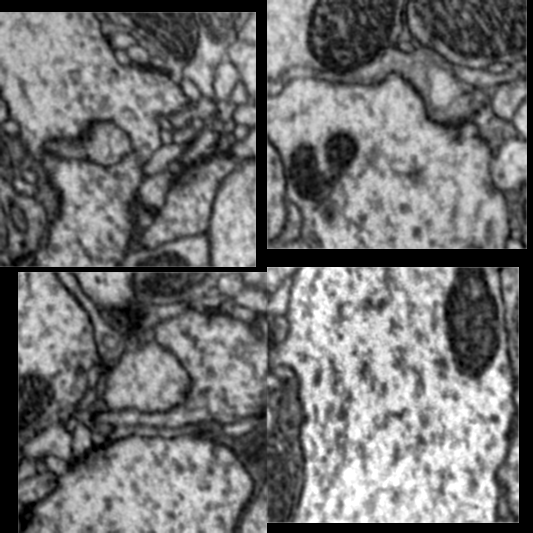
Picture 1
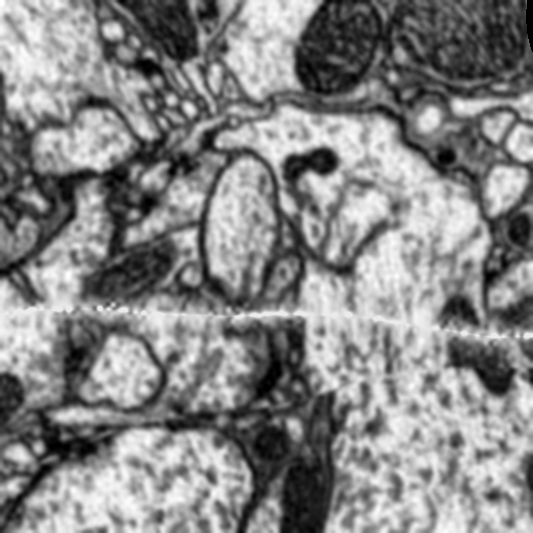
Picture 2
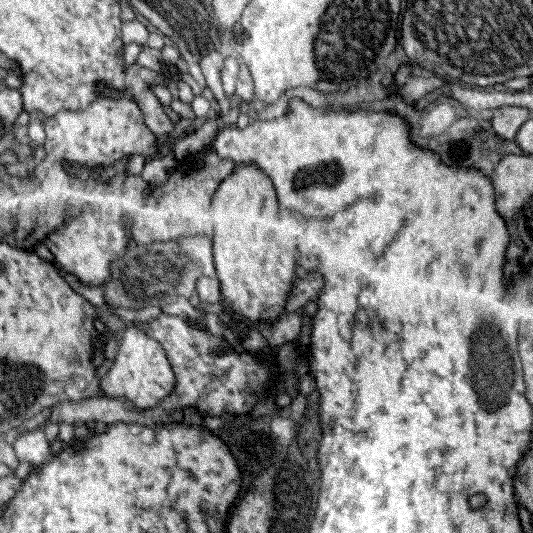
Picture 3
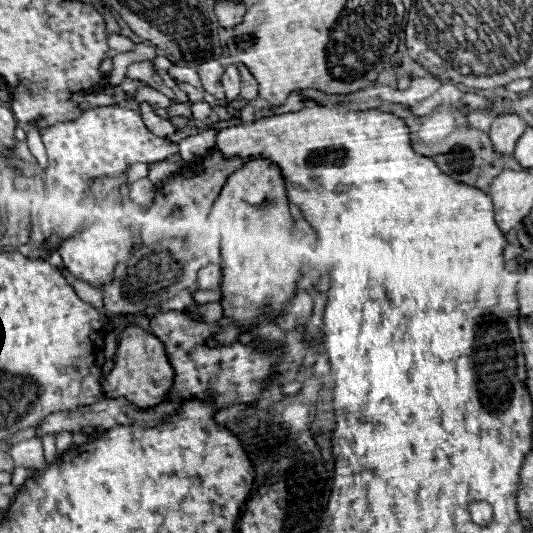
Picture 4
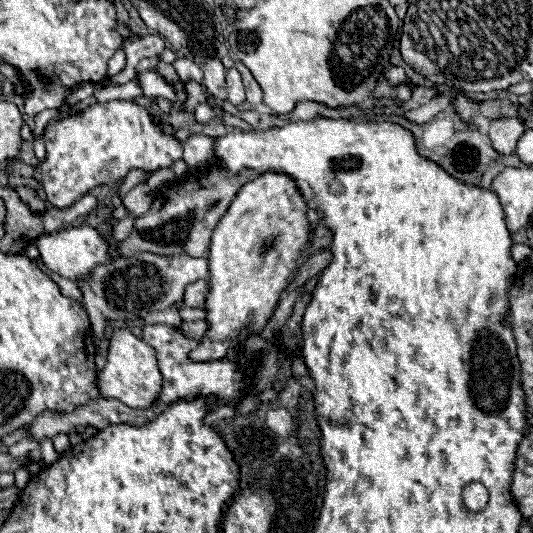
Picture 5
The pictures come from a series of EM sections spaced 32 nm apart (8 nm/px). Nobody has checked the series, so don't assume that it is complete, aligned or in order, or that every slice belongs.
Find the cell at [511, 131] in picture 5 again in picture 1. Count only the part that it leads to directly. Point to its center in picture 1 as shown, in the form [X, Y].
[509, 97]

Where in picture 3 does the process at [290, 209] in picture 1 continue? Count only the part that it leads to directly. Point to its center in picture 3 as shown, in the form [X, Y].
[309, 260]

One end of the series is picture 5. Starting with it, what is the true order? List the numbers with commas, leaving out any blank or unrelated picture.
5, 4, 3, 2, 1

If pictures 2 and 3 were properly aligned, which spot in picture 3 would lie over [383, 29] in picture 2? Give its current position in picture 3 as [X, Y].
[396, 17]

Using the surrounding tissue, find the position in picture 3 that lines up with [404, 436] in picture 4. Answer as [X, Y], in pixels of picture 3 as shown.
[395, 442]

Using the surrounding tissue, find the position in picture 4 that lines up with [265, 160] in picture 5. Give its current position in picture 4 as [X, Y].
[254, 151]

